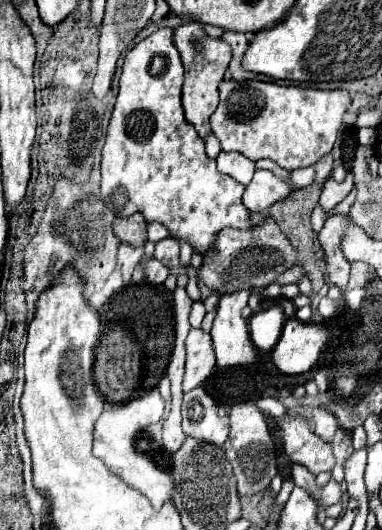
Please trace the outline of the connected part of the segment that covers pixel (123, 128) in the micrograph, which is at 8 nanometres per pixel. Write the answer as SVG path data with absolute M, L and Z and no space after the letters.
M163 27L159 31L155 31L153 35L149 35L147 39L139 41L125 57L125 65L123 65L123 73L121 73L121 79L119 79L119 95L117 95L117 103L115 103L115 109L113 109L113 115L111 115L111 123L109 123L109 131L107 131L107 139L105 139L105 145L103 145L103 161L101 161L101 193L103 193L103 199L107 203L107 207L115 213L115 217L131 217L133 213L141 213L145 217L147 223L151 221L157 221L157 223L163 223L173 237L177 239L187 239L199 253L205 253L215 235L225 229L225 227L249 227L249 213L247 209L243 207L243 191L245 191L245 185L241 185L239 181L235 181L233 177L229 175L223 175L217 171L217 163L215 159L209 159L207 153L205 153L205 143L199 139L197 131L185 121L183 117L183 107L181 107L181 87L183 87L183 65L181 65L181 57L175 49L175 43L173 43L173 29L169 27Z

